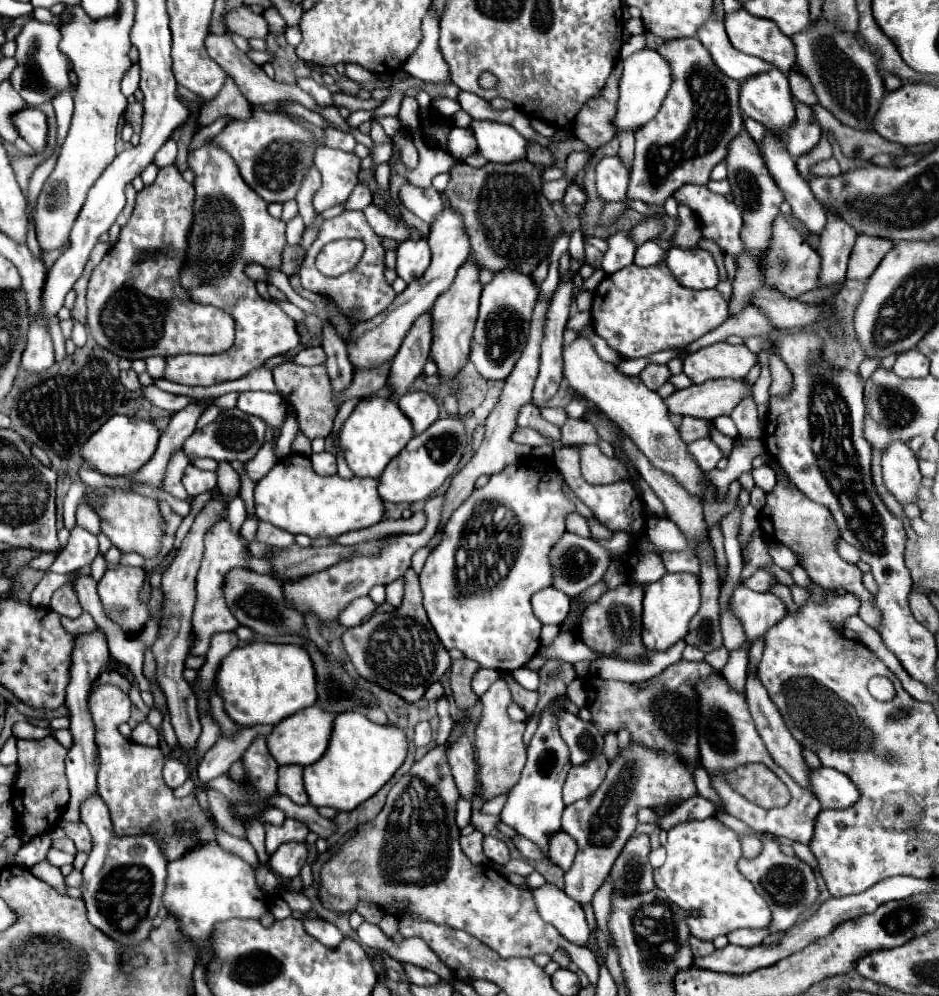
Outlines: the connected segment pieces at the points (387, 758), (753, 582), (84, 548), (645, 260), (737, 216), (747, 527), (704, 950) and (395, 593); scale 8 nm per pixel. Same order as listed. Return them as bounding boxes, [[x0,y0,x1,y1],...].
[[303,712,407,812],[741,570,775,592],[51,524,99,574],[633,242,667,266],[675,184,743,258],[739,504,759,544],[693,938,713,956],[387,578,403,608]]

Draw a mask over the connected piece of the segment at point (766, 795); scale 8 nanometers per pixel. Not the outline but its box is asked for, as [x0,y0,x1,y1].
[727,764,789,808]

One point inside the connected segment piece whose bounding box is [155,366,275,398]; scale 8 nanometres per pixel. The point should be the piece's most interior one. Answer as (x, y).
(260, 379)

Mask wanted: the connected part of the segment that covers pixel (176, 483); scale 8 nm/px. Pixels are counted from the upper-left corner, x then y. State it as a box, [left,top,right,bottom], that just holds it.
[163,448,189,500]

